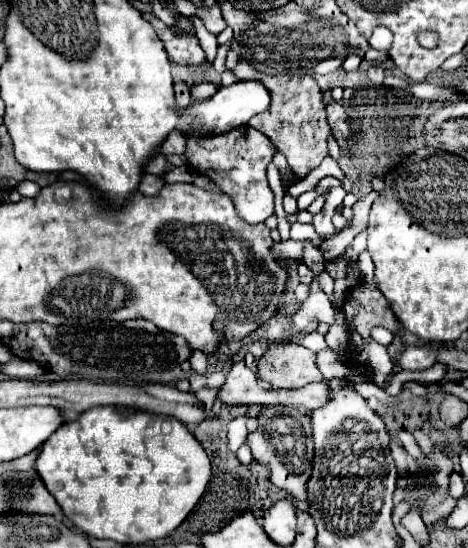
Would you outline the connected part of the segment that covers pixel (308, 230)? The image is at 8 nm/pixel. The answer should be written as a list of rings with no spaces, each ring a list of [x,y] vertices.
[[[294,222],[290,227],[290,239],[293,240],[311,240],[312,243],[321,249],[324,238],[320,237],[311,224],[302,224]]]

